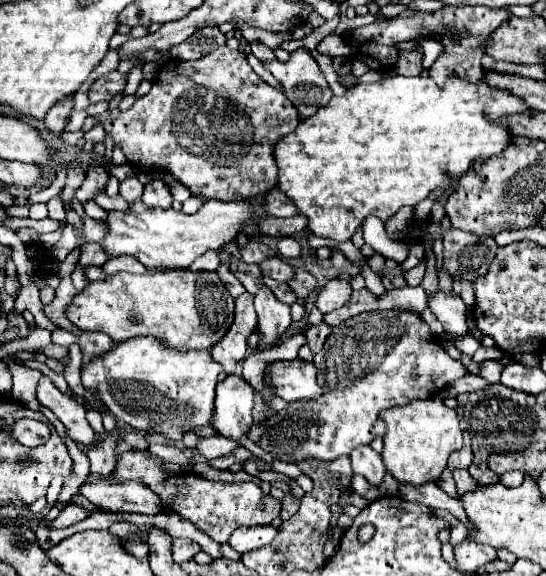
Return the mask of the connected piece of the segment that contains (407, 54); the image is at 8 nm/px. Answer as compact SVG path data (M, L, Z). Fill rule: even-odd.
M422 49L420 51L402 51L400 59L396 63L396 73L398 75L420 75L422 73Z

